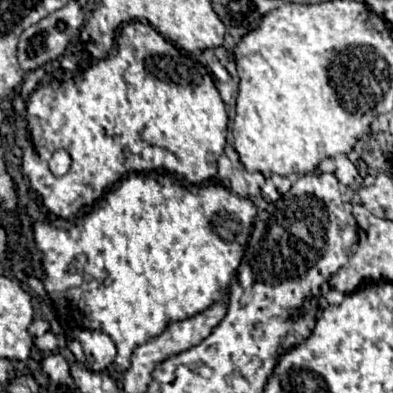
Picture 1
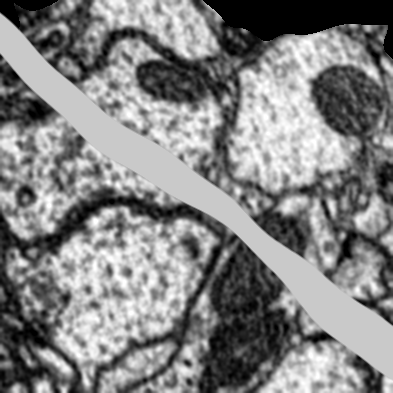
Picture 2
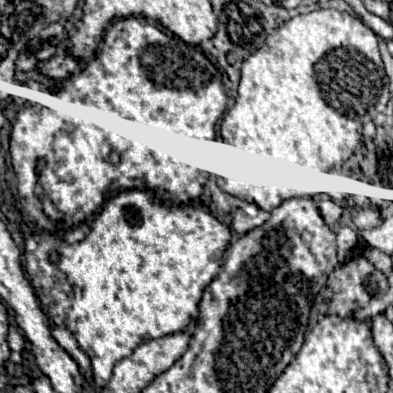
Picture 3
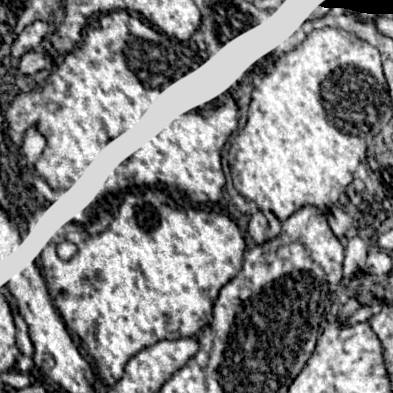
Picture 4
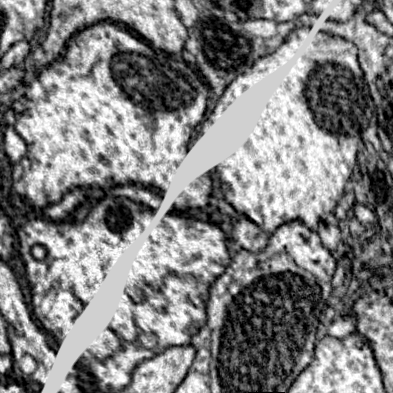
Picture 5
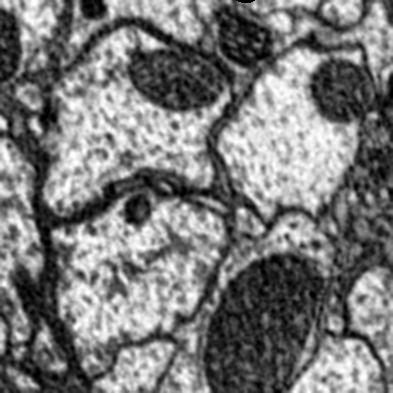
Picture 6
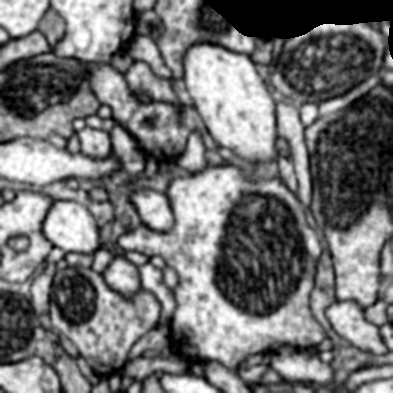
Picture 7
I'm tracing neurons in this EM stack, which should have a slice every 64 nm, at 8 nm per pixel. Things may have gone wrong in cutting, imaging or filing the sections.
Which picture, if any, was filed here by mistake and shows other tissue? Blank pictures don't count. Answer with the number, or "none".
7

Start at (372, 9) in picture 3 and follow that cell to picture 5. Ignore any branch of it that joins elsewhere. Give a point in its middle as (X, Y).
(380, 21)

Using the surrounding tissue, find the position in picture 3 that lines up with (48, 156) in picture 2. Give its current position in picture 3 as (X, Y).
(63, 141)

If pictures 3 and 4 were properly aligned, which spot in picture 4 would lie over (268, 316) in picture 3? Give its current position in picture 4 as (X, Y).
(280, 320)

